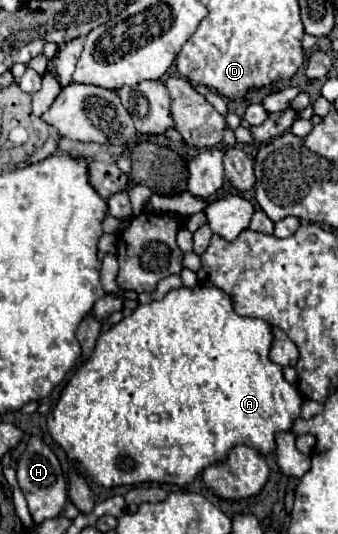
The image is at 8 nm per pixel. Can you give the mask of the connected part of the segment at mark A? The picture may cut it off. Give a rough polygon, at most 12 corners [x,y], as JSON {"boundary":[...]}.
{"boundary":[[180,287],[96,341],[48,431],[106,489],[266,455],[270,325]]}

